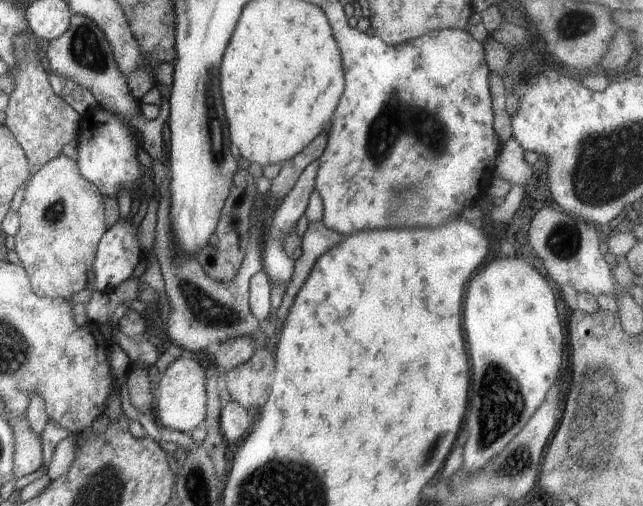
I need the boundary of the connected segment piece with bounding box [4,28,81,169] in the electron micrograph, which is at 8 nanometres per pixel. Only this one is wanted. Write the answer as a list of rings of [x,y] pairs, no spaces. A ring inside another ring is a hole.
[[[28,31],[19,33],[14,40],[16,65],[9,68],[9,76],[16,81],[16,89],[9,94],[4,125],[12,131],[24,149],[32,168],[40,168],[62,154],[62,148],[76,139],[80,130],[81,116],[51,87],[49,76],[40,64],[36,36]],[[14,69],[20,70],[13,75]]]

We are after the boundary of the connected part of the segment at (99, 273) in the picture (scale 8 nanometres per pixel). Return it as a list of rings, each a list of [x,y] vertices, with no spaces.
[[[118,219],[100,239],[92,268],[96,280],[89,284],[90,290],[112,293],[142,261],[140,232],[129,220]]]

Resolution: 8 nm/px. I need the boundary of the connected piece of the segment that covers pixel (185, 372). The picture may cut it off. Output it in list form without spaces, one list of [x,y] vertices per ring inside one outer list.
[[[177,358],[168,368],[158,384],[158,419],[164,427],[191,434],[202,426],[207,417],[207,390],[205,369],[197,359]]]

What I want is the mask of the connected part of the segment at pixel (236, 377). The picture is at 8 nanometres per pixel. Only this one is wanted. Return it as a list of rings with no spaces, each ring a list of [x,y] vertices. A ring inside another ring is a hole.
[[[267,347],[255,349],[254,354],[242,364],[235,366],[225,375],[226,388],[231,400],[238,402],[247,409],[258,408],[268,390],[270,368],[275,369],[275,357]]]

